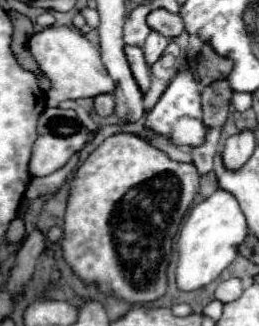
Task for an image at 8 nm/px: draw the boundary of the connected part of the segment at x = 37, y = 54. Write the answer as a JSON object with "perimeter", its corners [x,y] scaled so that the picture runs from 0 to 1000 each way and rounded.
{"perimeter":[[[197,77],[158,95],[135,95],[104,144],[127,181],[151,193],[166,230],[197,248],[197,273],[181,279],[181,322],[220,328],[251,304],[313,304],[313,298],[375,298],[382,285],[436,285],[436,242],[398,218],[382,150],[336,126],[336,113],[290,83]]]}

